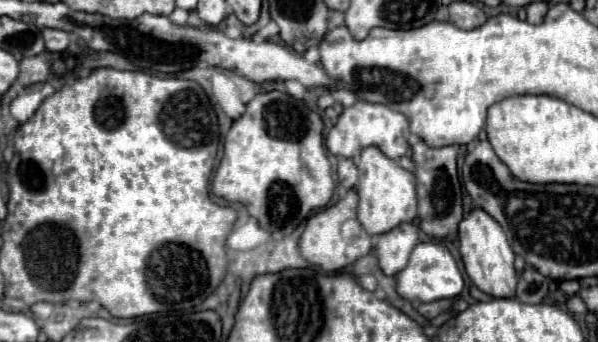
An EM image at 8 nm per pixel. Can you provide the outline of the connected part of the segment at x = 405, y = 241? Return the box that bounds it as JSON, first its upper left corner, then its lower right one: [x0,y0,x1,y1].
[375,224,417,276]

